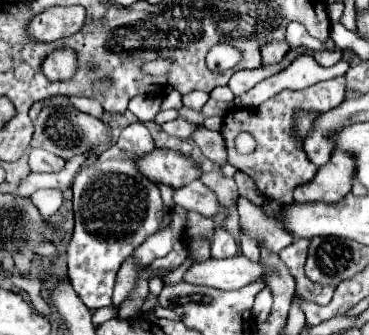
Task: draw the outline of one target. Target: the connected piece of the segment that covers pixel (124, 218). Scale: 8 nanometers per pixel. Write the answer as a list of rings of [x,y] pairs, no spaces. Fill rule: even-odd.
[[[130,123],[122,129],[118,141],[94,163],[84,165],[74,179],[76,227],[68,243],[68,277],[88,309],[112,305],[112,289],[122,261],[162,227],[164,203],[160,189],[142,177],[134,165],[136,157],[152,149],[150,131],[142,123]]]

